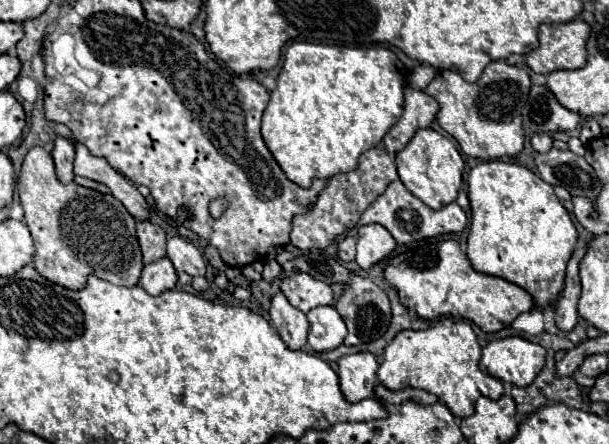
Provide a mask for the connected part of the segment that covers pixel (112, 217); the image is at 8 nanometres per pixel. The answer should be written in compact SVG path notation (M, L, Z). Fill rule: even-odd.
M41 146L29 150L17 176L17 192L25 210L25 224L35 242L33 268L47 280L79 290L87 276L95 274L117 286L137 286L143 258L135 234L135 218L111 194L83 186L61 184L55 176L53 158Z

